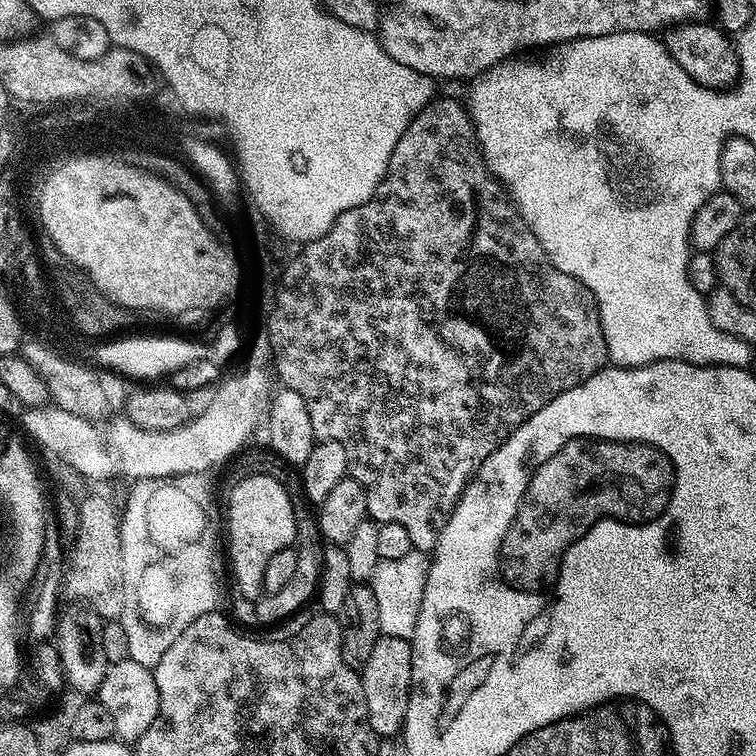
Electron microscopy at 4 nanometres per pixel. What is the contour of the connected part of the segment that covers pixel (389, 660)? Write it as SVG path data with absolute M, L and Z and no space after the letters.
M381 635L380 640L374 642L374 650L360 672L360 681L366 694L366 710L370 718L370 726L377 737L395 737L403 729L408 694L412 687L411 643L402 638Z

